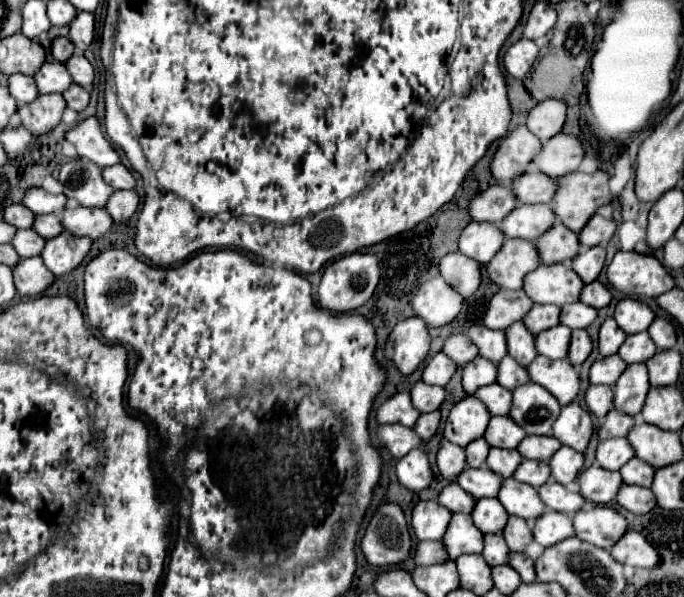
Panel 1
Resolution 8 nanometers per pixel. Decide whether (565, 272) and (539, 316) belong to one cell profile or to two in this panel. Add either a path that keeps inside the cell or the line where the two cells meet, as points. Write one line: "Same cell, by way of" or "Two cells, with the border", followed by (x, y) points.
Two cells, with the border (534, 303), (562, 307)

